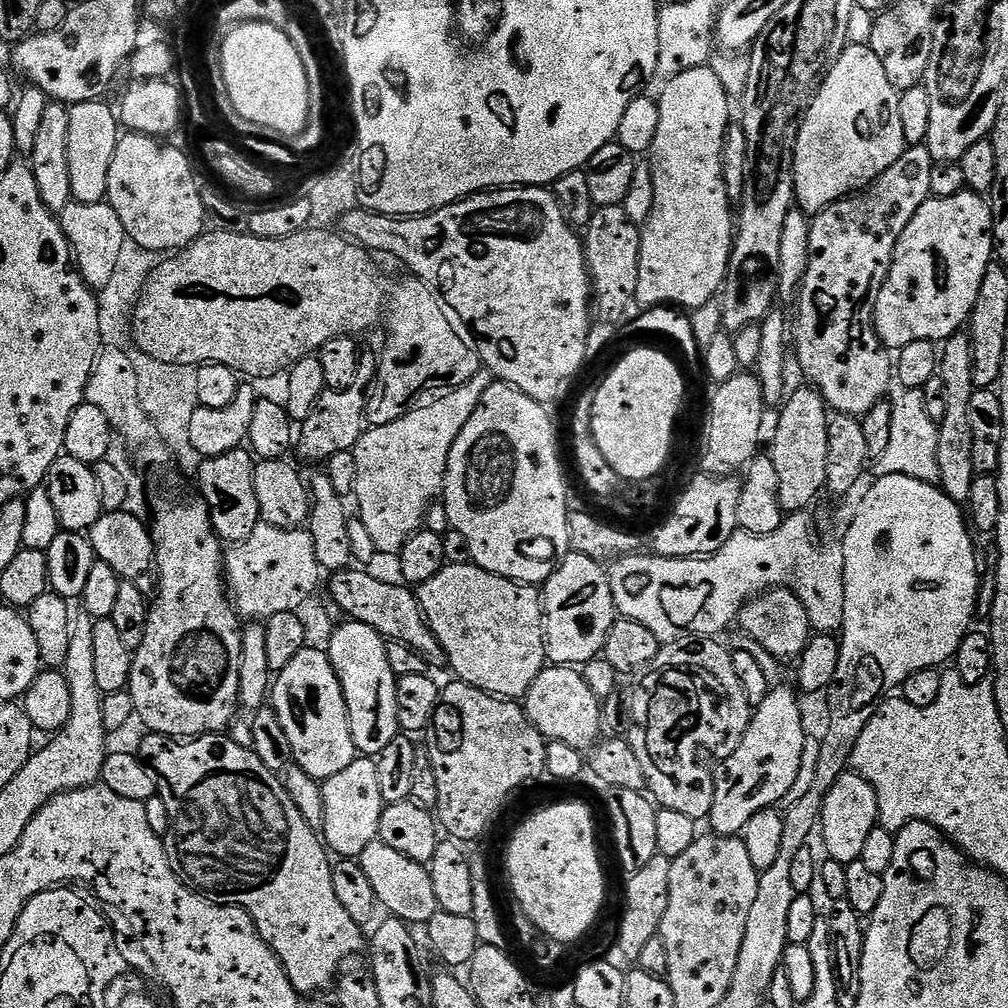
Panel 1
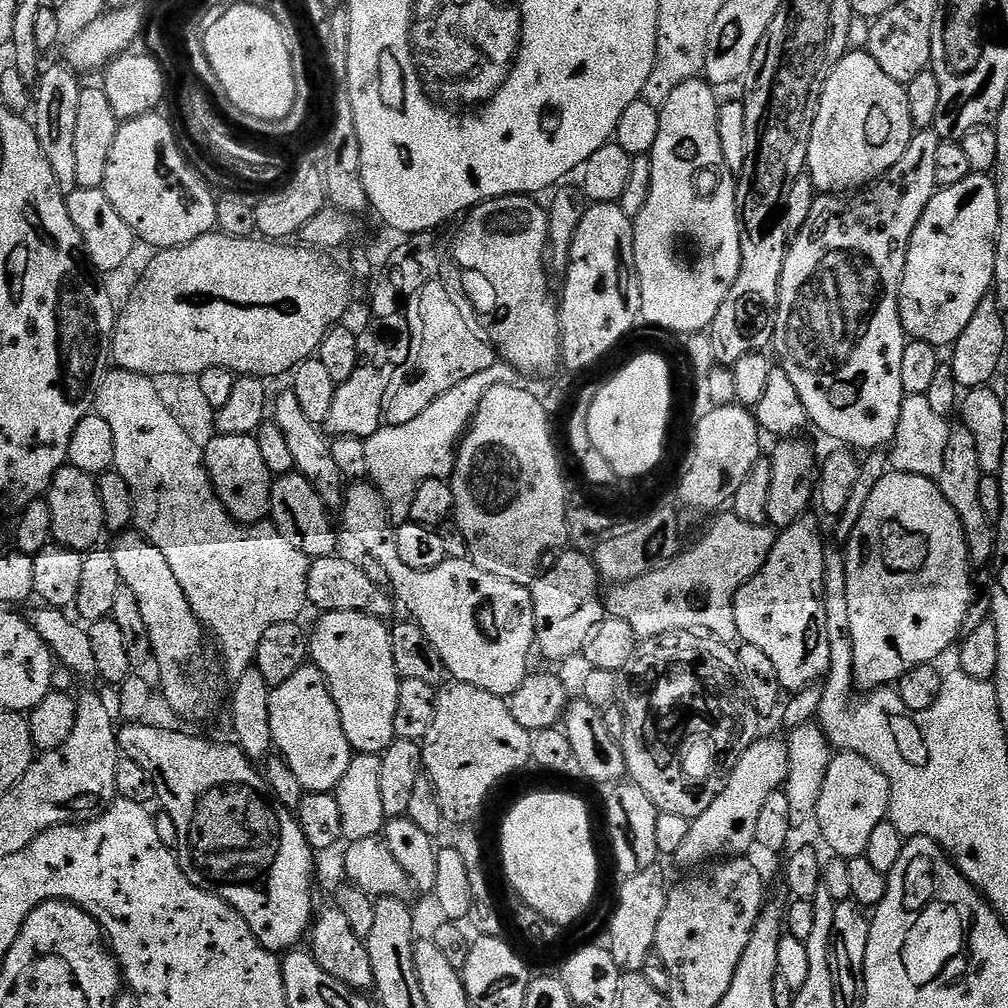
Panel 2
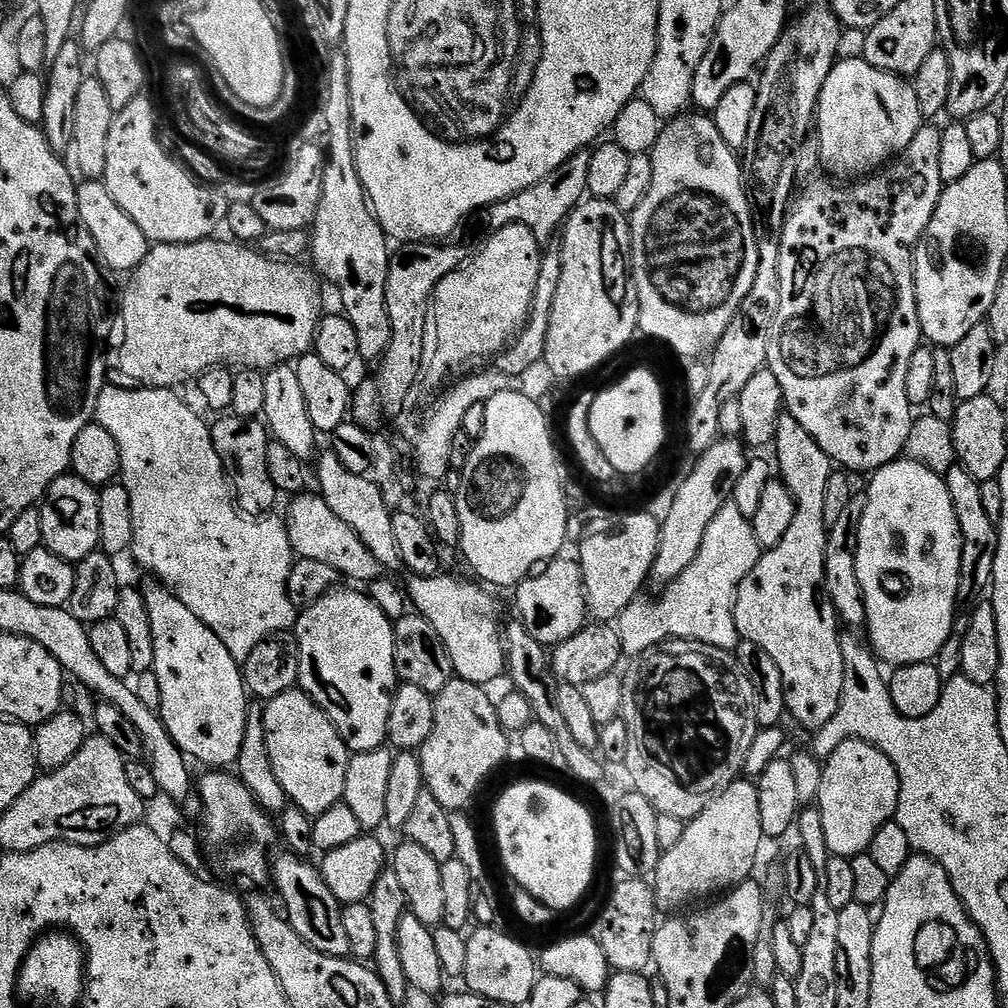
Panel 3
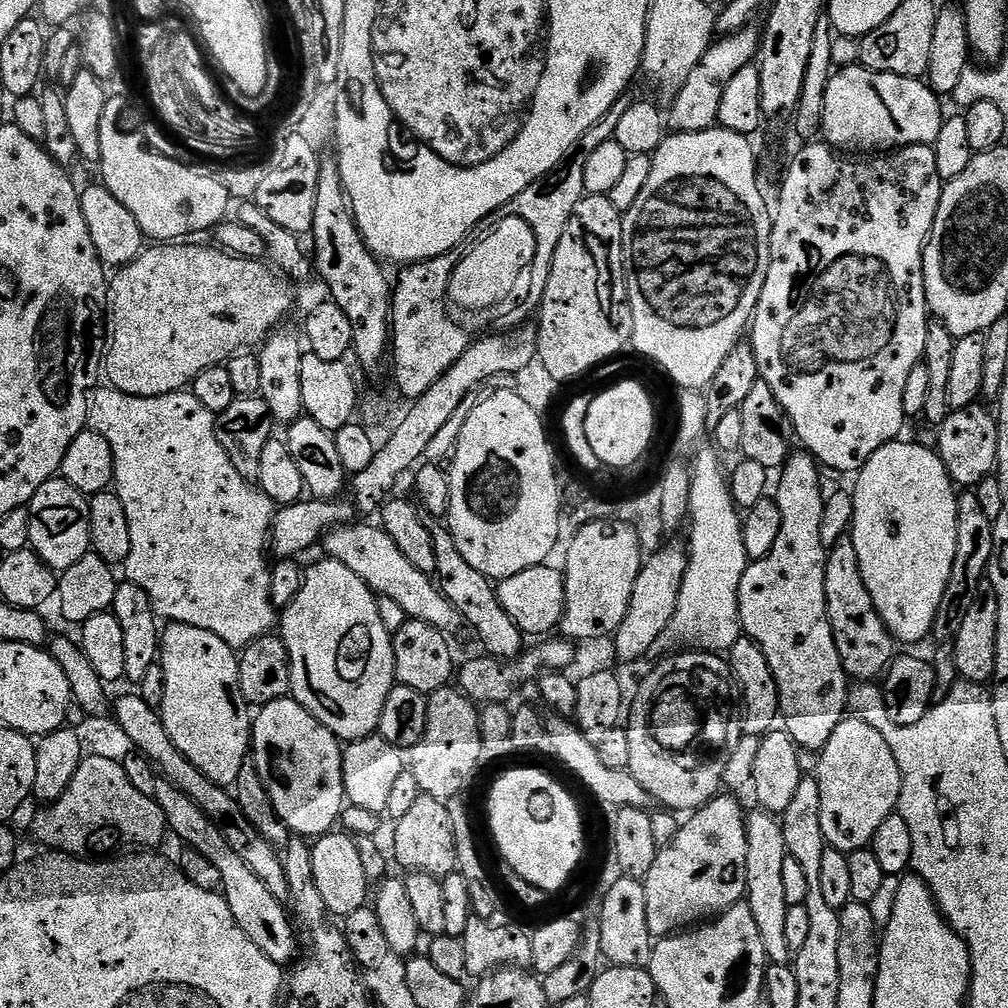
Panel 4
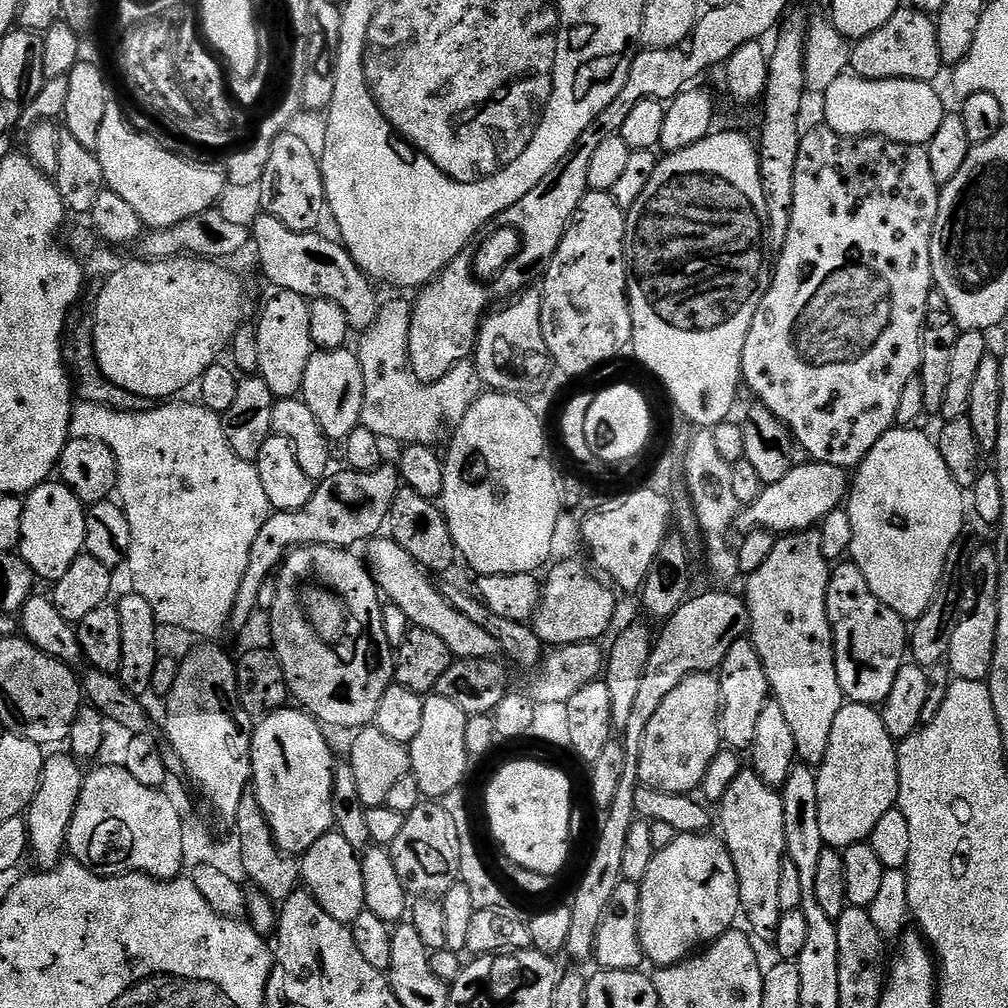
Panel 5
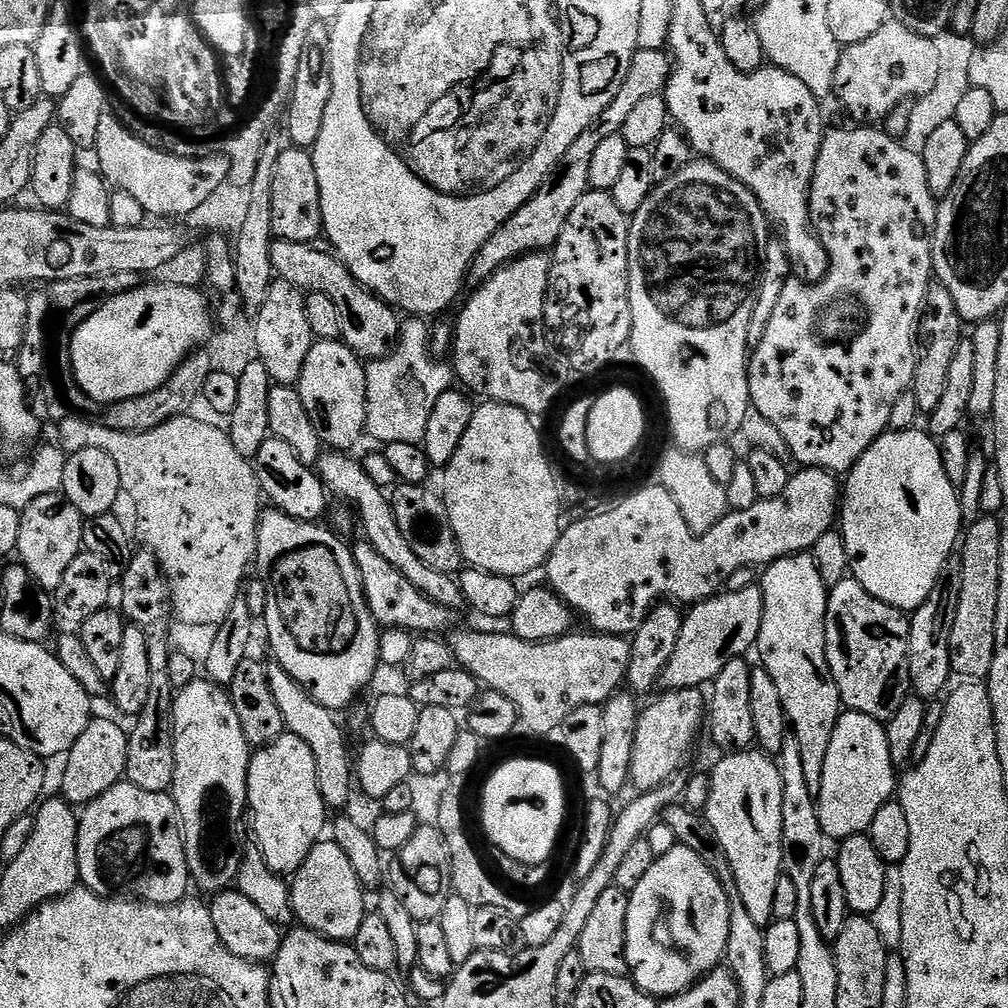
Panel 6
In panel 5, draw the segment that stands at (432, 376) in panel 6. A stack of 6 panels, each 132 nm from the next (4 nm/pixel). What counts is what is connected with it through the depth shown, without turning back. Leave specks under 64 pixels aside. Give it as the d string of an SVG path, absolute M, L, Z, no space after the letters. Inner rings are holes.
M402 298L384 302L375 322L359 337L356 353L365 383L360 423L384 442L396 439L400 446L409 442L435 445L444 424L459 424L468 407L481 395L482 385L472 362L454 366L446 378L433 384L424 384L413 374L408 361L412 305ZM420 392L424 392L424 400L420 400Z

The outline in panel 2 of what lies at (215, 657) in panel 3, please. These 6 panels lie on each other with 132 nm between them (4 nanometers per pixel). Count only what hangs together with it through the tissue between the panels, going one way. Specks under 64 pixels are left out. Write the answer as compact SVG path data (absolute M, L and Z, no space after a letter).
M129 530L119 533L115 537L116 540L110 544L110 550L114 554L114 562L118 565L118 574L120 575L120 583L123 587L128 588L134 593L134 598L138 598L138 606L142 609L142 618L146 622L146 630L150 634L150 646L152 647L152 660L154 664L160 667L160 684L158 680L158 688L164 691L164 700L177 712L180 716L185 716L188 720L204 720L212 712L212 703L216 700L216 692L212 689L212 680L208 677L208 672L204 669L204 636L206 640L206 629L200 620L194 614L194 610L190 610L190 602L186 602L186 594L182 594L182 586L178 586L178 578L174 578L174 573L170 571L170 565L166 563L166 558L162 554L162 550L158 550L158 546L154 546L146 537L141 536L135 530Z

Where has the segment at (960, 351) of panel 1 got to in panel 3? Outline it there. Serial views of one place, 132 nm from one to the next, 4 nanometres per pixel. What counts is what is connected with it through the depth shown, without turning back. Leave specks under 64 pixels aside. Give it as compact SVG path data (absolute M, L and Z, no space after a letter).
M955 464L944 475L947 482L947 490L950 493L950 500L954 505L954 514L958 518L958 526L962 534L962 561L958 574L958 598L956 607L961 613L971 614L981 603L980 596L989 591L992 575L994 574L994 558L998 546L997 521L992 520L986 510L982 507L982 494L979 481L976 481L964 468Z

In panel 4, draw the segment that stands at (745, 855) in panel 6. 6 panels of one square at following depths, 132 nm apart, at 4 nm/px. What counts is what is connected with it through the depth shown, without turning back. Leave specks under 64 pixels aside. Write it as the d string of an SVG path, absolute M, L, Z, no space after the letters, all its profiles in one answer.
M749 811L744 822L746 838L748 839L748 845L746 846L746 882L748 883L746 902L750 906L750 911L754 913L754 923L758 926L758 934L762 934L762 946L764 947L764 953L768 955L769 961L774 964L788 964L793 953L786 942L786 914L789 906L786 902L786 893L782 882L782 862L789 855L782 834L781 821L771 812L755 811Z

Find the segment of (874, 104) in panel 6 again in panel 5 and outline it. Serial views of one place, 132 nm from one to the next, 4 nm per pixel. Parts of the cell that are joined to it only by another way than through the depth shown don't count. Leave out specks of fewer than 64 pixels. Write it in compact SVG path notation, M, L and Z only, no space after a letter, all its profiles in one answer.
M901 6L892 17L869 36L861 36L855 41L856 49L850 52L850 68L863 80L923 80L936 82L942 69L936 21L929 13L919 12L911 6Z

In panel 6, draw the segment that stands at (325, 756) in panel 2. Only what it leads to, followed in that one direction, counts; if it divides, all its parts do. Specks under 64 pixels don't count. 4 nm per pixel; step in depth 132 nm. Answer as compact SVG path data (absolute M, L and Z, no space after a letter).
M291 734L280 736L265 748L255 749L248 761L248 808L250 828L256 831L255 843L266 858L266 866L279 876L291 877L306 862L313 846L320 843L324 832L326 805L318 786L318 766L314 766L314 750Z

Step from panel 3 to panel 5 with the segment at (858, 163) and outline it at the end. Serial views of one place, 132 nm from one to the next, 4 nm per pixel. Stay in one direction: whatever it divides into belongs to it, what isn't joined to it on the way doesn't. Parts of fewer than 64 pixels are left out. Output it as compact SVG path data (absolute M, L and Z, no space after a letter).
M855 74L842 75L822 96L827 127L839 136L874 136L899 144L927 146L946 115L939 94L932 88L923 80L863 80Z

